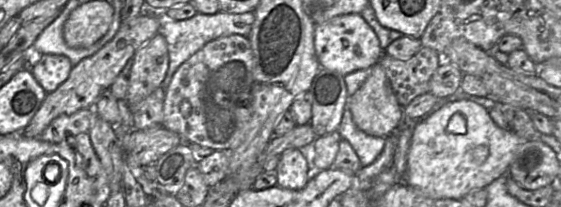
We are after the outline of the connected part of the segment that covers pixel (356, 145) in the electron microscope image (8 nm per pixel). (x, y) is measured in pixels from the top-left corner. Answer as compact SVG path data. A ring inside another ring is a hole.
M348 107L344 109L338 132L342 139L349 142L352 146L362 167L373 163L381 154L386 144L385 137L371 136L360 130L355 125Z

